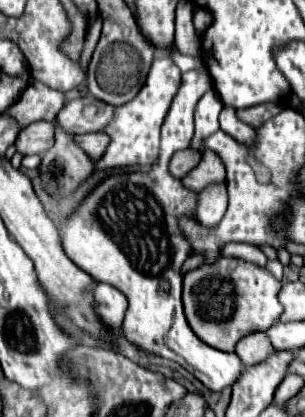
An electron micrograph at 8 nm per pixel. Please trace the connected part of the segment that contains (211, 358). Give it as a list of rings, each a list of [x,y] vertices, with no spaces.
[[[205,69],[183,73],[181,87],[163,121],[165,145],[173,151],[163,151],[163,163],[155,163],[151,171],[119,173],[97,185],[61,225],[61,241],[67,257],[77,267],[95,281],[117,287],[127,297],[129,309],[121,333],[129,343],[141,351],[179,363],[207,389],[221,391],[237,381],[243,365],[235,353],[223,353],[203,343],[183,315],[181,265],[187,255],[191,255],[191,245],[179,231],[177,221],[181,215],[195,217],[197,193],[185,189],[167,169],[177,145],[181,145],[181,149],[189,147],[193,137],[193,111],[207,89],[211,89],[211,77]]]

